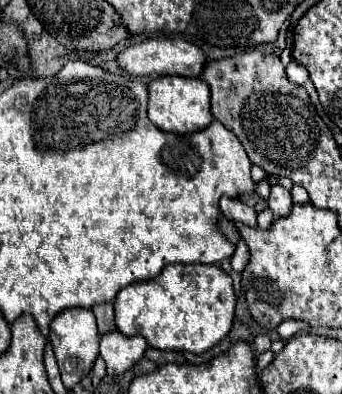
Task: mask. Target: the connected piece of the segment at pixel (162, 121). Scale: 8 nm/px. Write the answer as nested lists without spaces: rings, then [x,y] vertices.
[[[158,77],[148,85],[148,93],[148,117],[158,129],[166,133],[196,133],[200,129],[206,129],[214,119],[210,113],[210,89],[200,79]]]

